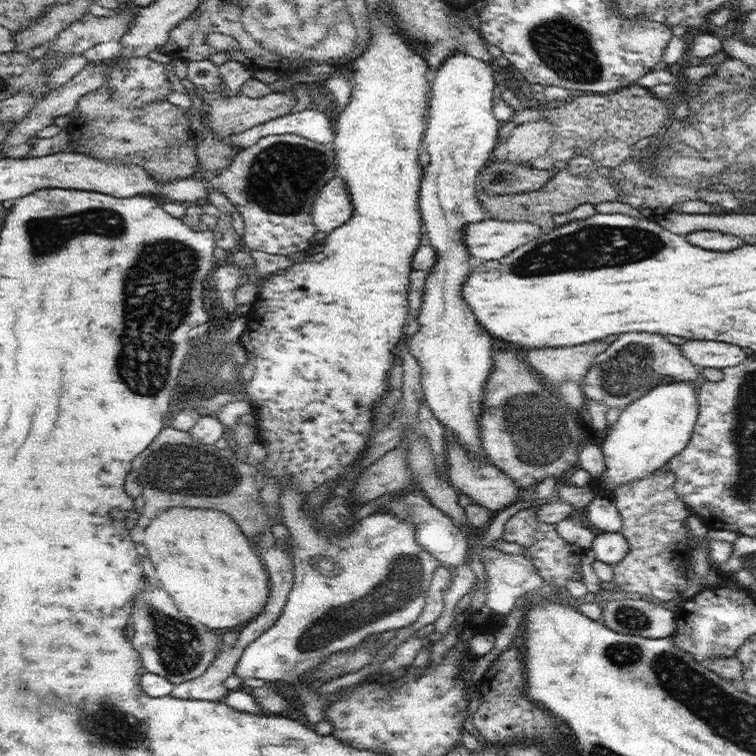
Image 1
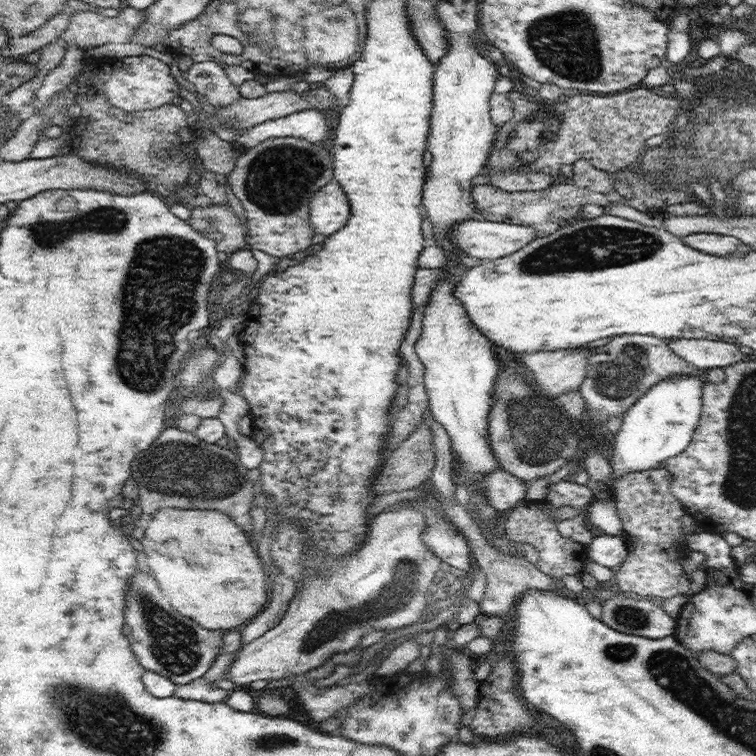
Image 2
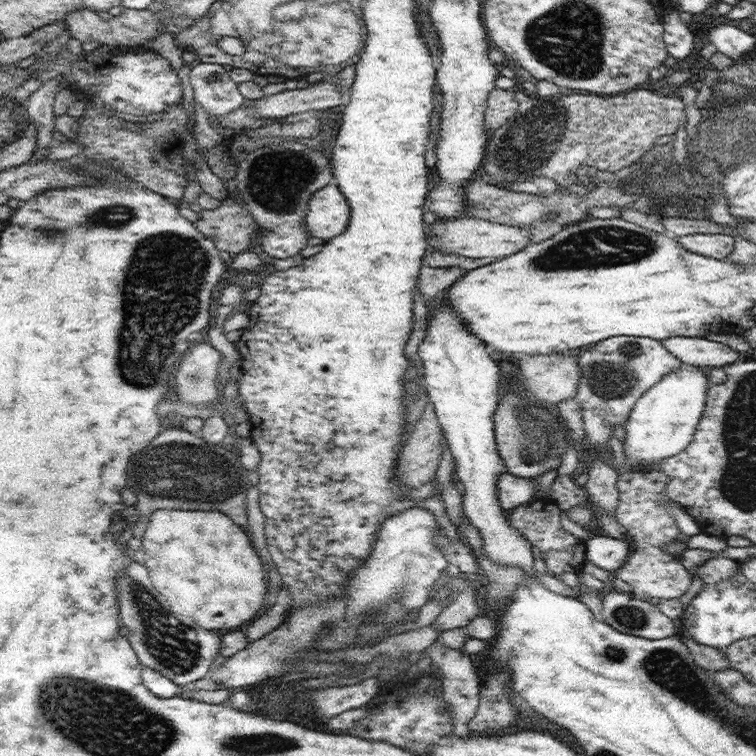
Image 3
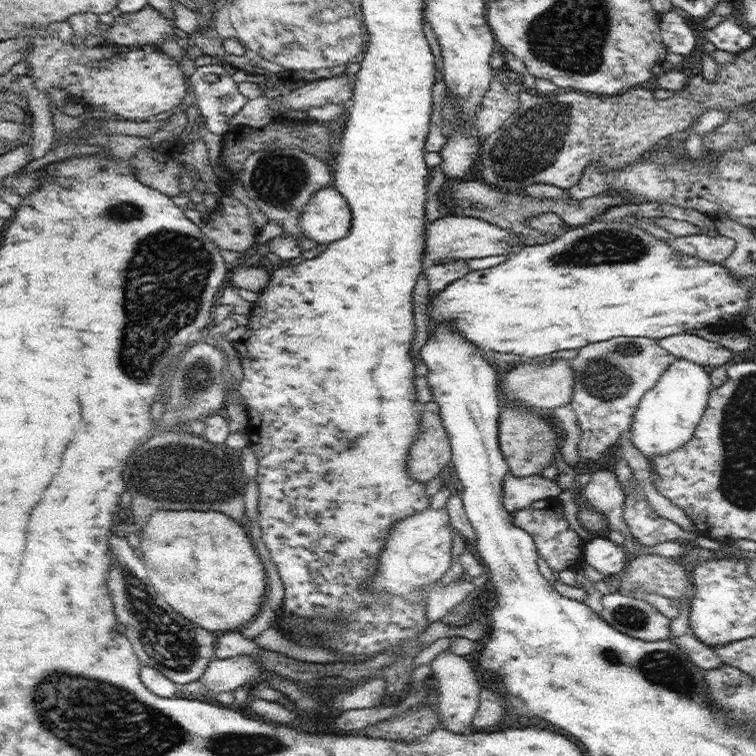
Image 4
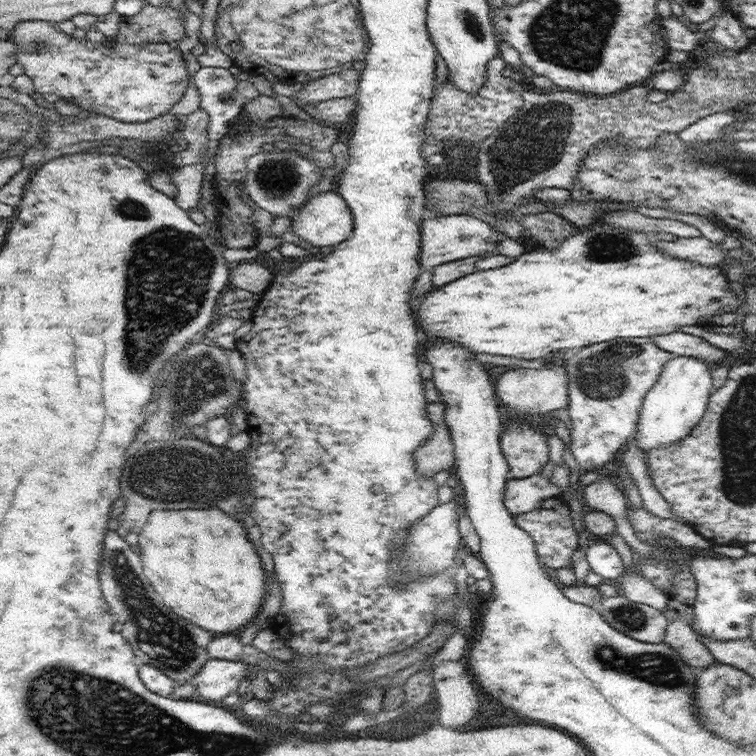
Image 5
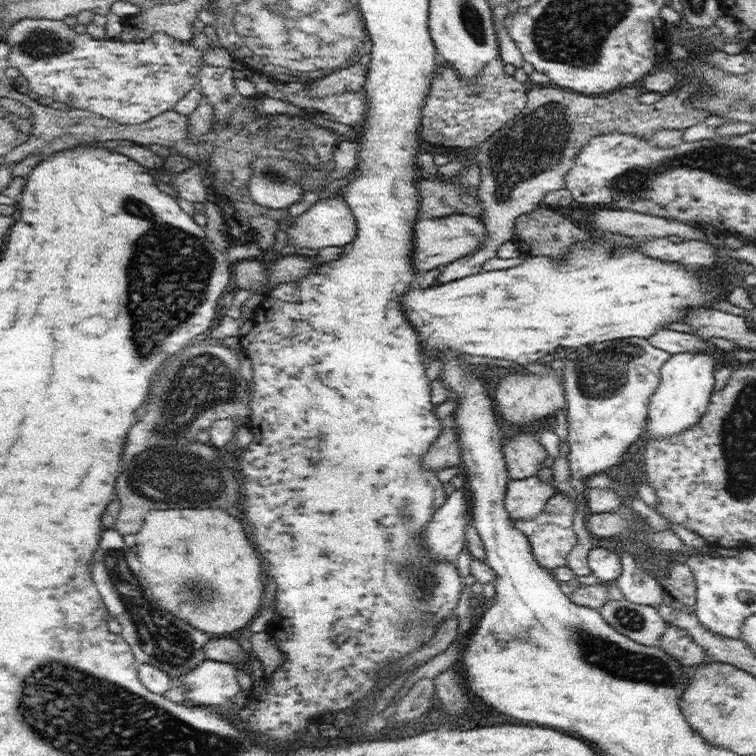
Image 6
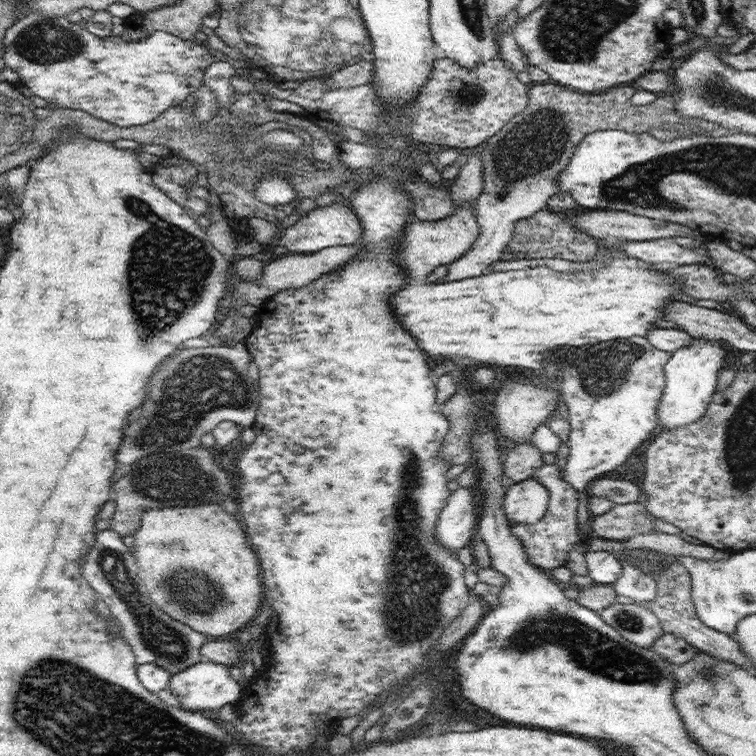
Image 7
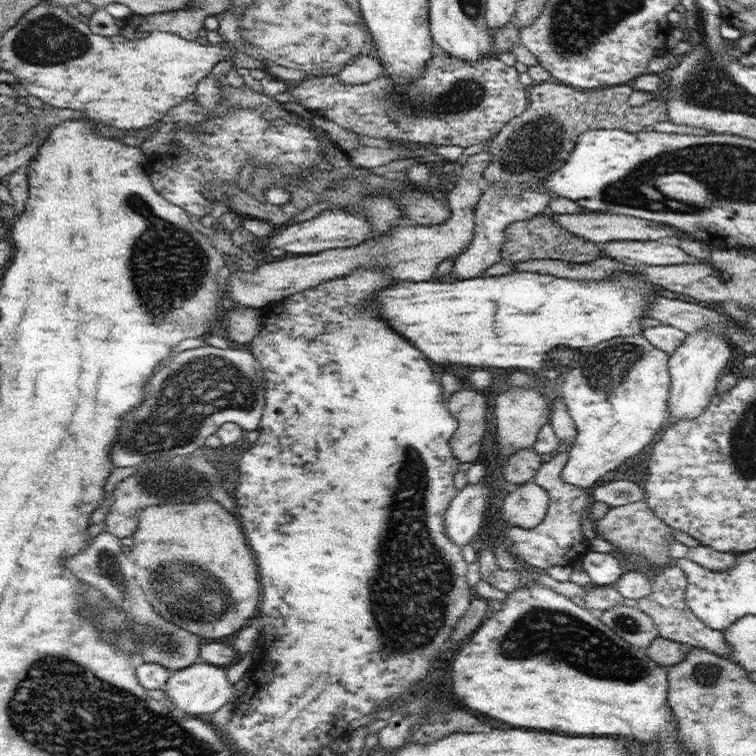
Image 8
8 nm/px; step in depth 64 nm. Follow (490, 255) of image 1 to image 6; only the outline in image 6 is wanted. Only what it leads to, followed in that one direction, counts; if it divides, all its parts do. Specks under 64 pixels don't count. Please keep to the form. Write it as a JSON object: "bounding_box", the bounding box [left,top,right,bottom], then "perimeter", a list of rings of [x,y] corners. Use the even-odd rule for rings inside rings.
{"bounding_box":[411,214,486,276],"perimeter":[[[451,214],[443,217],[442,220],[418,218],[414,225],[414,248],[411,254],[411,261],[416,274],[421,276],[433,268],[443,267],[481,249],[486,233],[486,227],[480,218],[467,214]]]}

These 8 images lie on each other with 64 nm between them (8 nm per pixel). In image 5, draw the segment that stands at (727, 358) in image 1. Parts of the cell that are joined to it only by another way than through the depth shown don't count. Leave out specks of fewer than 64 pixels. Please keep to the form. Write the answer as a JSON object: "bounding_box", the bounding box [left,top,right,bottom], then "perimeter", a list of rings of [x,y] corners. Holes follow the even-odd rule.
{"bounding_box":[653,332,728,367],"perimeter":[[[670,332],[670,334],[656,335],[653,338],[654,345],[661,350],[666,350],[673,357],[692,356],[698,360],[704,360],[715,367],[726,360],[728,352],[722,348],[712,346],[710,342],[706,342],[702,338],[692,334],[684,334],[684,332]]]}

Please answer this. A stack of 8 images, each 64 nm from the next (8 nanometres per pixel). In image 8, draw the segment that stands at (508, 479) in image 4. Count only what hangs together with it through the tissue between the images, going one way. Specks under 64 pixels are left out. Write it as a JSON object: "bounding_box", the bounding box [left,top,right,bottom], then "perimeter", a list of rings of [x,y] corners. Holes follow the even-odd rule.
{"bounding_box":[501,481,548,529],"perimeter":[[[529,481],[513,492],[505,492],[501,516],[509,527],[532,529],[544,520],[548,507],[548,491]]]}

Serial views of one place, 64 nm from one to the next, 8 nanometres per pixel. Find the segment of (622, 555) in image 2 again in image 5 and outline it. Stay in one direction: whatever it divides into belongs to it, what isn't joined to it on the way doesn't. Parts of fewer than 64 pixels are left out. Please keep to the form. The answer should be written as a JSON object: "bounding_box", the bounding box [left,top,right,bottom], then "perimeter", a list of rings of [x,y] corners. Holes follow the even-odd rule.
{"bounding_box":[586,541,625,579],"perimeter":[[[603,541],[593,544],[586,551],[588,564],[591,570],[603,579],[618,578],[625,569],[620,553],[610,544]]]}

